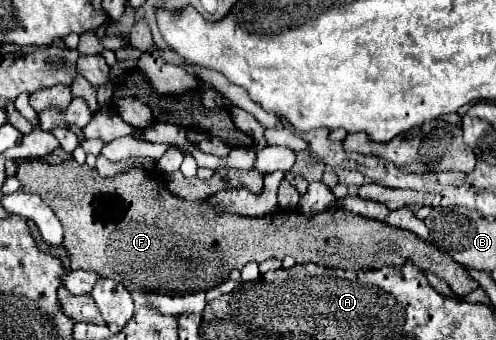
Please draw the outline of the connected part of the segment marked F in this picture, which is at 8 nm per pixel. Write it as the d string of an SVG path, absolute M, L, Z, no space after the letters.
M68 159L66 163L62 165L48 165L48 163L40 163L40 161L32 161L32 163L20 163L18 165L18 173L16 173L16 179L20 181L20 189L24 193L38 193L46 205L54 211L54 215L58 217L58 221L62 223L64 227L64 235L66 235L66 253L70 257L70 269L94 269L94 273L102 273L102 277L110 277L118 283L122 283L130 293L132 291L140 291L140 293L170 293L170 295L186 295L186 293L196 293L196 291L210 291L212 287L218 287L220 283L224 283L228 279L228 273L232 269L242 269L246 263L250 261L256 261L256 263L262 263L266 259L284 259L286 255L294 257L296 263L318 263L318 265L324 265L324 267L338 267L338 269L352 269L352 271L362 271L362 269L380 269L380 267L402 267L406 265L406 261L412 261L420 271L430 271L434 273L436 277L440 277L442 281L448 283L448 287L456 293L456 295L468 295L472 293L476 287L480 287L468 273L462 265L458 265L452 257L448 257L446 253L438 251L432 243L428 243L426 239L410 233L410 231L404 231L404 229L396 229L396 227L390 227L382 221L372 221L372 219L366 219L366 217L360 217L360 215L354 215L354 213L348 213L344 211L342 207L332 207L312 219L304 219L302 215L298 215L294 209L290 213L278 213L274 211L272 215L266 215L266 217L242 217L242 215L216 215L206 201L196 201L196 203L190 203L190 201L184 201L176 195L172 195L168 189L166 189L166 183L162 177L152 177L148 171L144 169L130 169L128 173L122 173L122 175L116 175L114 179L102 179L98 177L96 169L88 169L86 165L78 165L74 159Z

